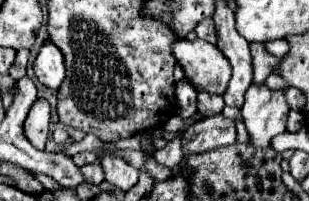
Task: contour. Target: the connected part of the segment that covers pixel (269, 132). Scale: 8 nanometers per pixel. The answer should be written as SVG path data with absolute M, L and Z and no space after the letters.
M251 84L245 92L245 104L241 108L243 122L249 132L249 146L265 150L271 146L271 138L285 132L289 104L281 90L269 90L267 86Z

